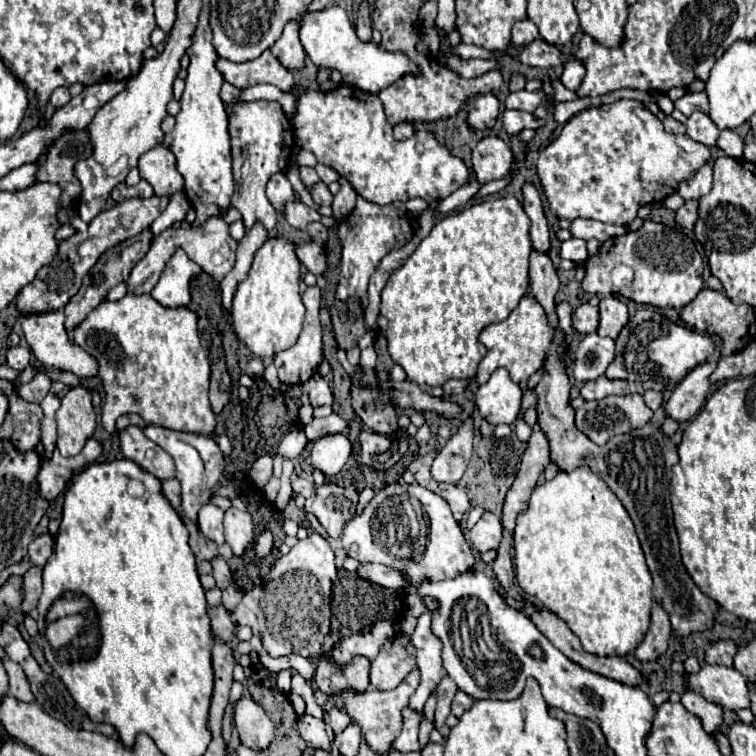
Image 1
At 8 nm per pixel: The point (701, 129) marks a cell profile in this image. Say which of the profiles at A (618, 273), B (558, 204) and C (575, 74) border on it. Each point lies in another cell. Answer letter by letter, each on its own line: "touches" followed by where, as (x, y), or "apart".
A: apart
B: touches (697, 141)
C: apart

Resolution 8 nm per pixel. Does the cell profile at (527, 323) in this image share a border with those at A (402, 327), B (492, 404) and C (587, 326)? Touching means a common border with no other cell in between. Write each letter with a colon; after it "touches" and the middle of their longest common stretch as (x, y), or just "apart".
A: touches (488, 325)
B: touches (508, 373)
C: apart

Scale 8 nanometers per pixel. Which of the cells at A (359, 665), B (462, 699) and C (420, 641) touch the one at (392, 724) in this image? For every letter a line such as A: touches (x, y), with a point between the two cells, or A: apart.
A: touches (353, 691)
B: apart
C: touches (417, 687)

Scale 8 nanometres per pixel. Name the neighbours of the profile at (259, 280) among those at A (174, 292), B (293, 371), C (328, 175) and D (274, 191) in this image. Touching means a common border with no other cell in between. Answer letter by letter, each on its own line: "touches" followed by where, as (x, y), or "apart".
A: apart
B: touches (300, 330)
C: apart
D: apart

